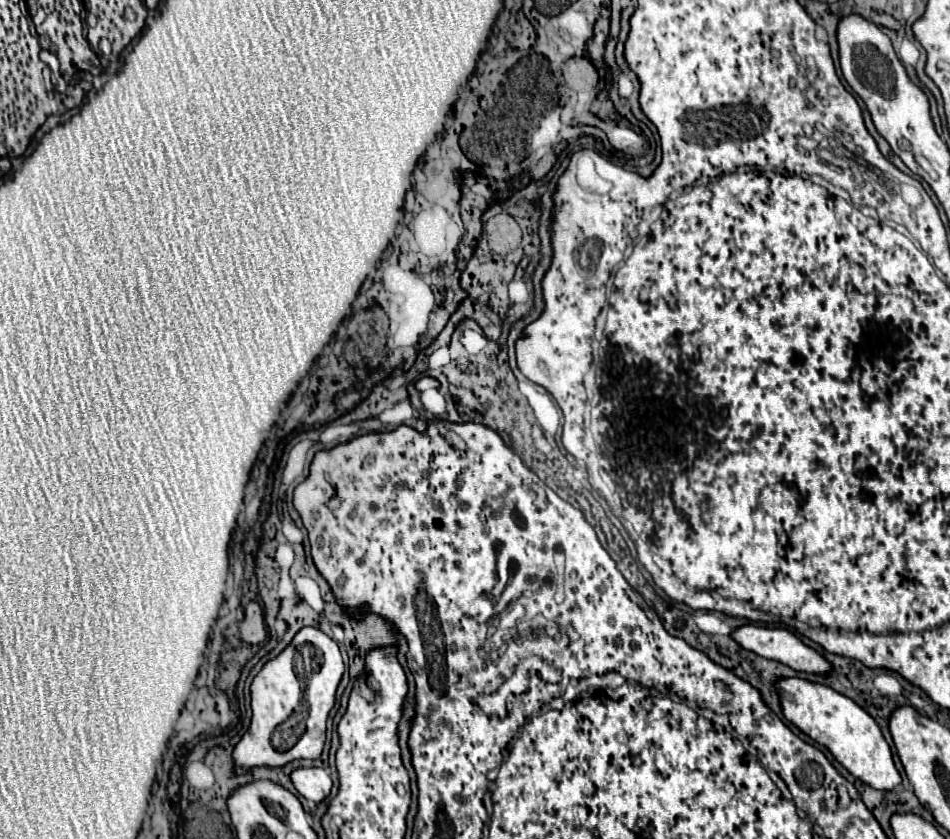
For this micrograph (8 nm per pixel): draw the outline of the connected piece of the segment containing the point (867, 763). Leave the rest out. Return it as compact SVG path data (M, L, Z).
M781 679L775 687L779 691L785 717L811 739L825 745L853 777L879 791L893 791L901 783L901 775L893 763L891 747L875 719L865 709L831 687L805 679Z

